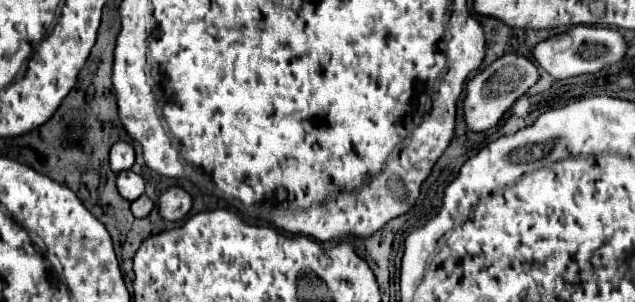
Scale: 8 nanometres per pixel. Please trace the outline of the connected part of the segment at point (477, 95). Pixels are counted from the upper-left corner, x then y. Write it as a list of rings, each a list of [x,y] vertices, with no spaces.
[[[508,53],[496,59],[492,65],[476,73],[466,85],[464,97],[464,123],[468,131],[486,131],[494,127],[500,117],[512,107],[512,103],[522,97],[538,81],[538,67],[520,53]]]

